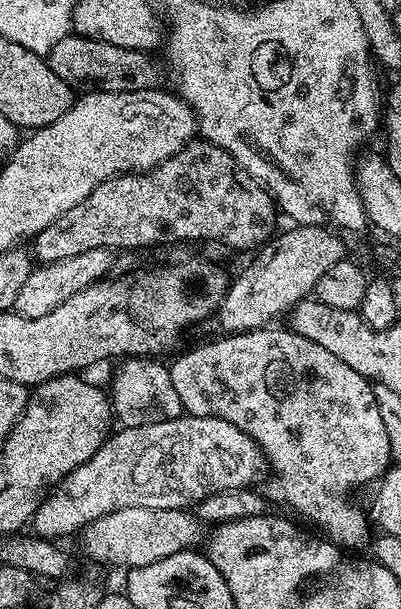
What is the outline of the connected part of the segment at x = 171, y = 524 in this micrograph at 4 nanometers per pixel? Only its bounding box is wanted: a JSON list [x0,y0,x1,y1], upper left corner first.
[82,508,201,568]

